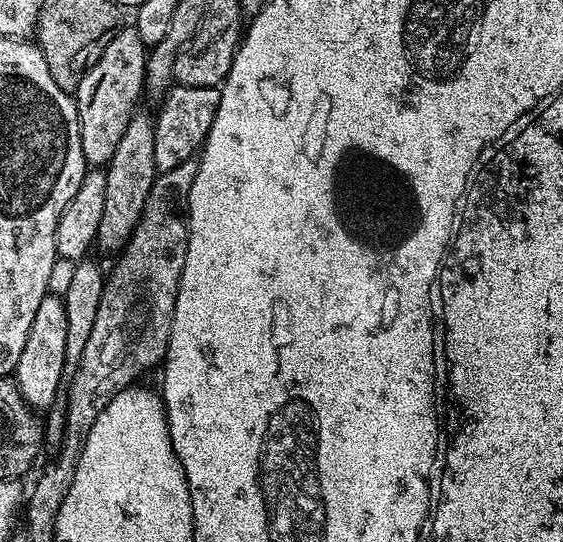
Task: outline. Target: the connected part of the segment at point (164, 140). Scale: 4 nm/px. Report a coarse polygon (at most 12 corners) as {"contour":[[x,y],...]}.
{"contour":[[172,85],[154,115],[156,171],[203,149],[219,86]]}

